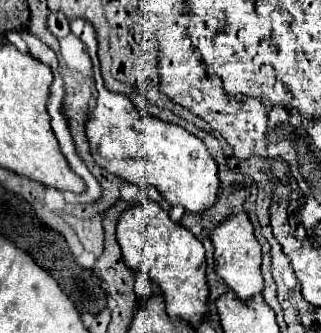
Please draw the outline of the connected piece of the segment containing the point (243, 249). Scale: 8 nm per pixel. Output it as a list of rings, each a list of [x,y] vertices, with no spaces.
[[[248,213],[230,215],[222,223],[216,225],[212,231],[212,243],[214,243],[214,259],[216,259],[216,273],[226,281],[226,285],[242,299],[248,301],[256,293],[262,291],[262,275],[260,275],[260,243],[254,237],[254,227],[250,223]]]

